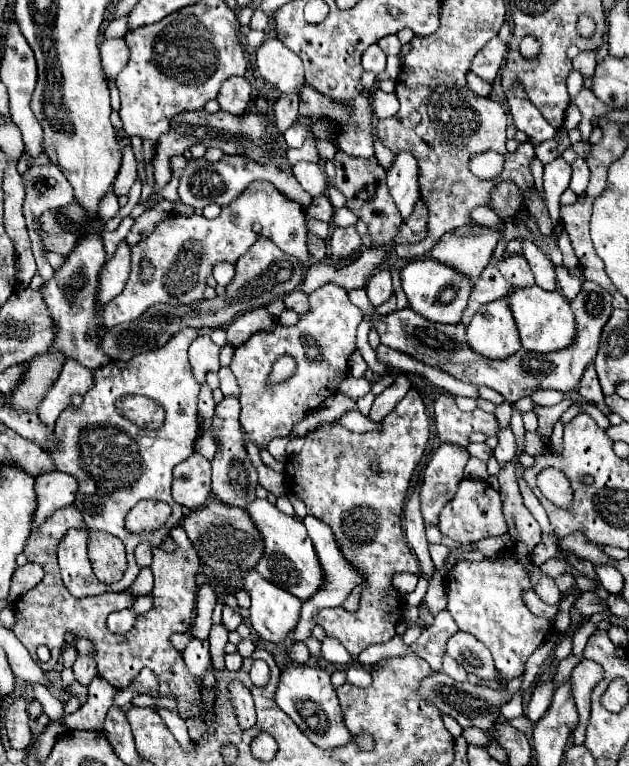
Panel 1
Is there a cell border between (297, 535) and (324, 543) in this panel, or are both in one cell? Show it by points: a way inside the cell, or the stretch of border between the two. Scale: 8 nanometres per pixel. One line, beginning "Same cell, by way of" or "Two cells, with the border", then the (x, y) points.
Two cells, with the border (302, 520), (315, 546), (315, 551), (324, 571), (324, 583), (321, 589), (314, 592), (312, 599), (302, 602)

